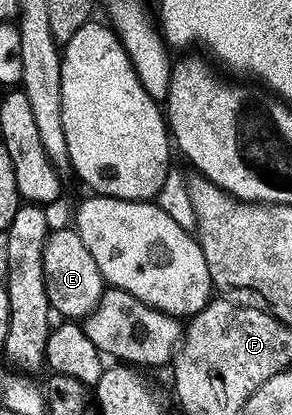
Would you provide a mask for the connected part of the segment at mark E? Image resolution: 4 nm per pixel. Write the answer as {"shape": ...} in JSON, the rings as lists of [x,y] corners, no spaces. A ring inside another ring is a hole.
{"shape":[[[72,226],[60,228],[57,232],[56,229],[49,231],[44,249],[44,277],[48,283],[48,302],[53,313],[60,318],[83,318],[91,314],[106,287],[103,274],[94,258],[90,258],[90,250],[86,250],[82,238]]]}

